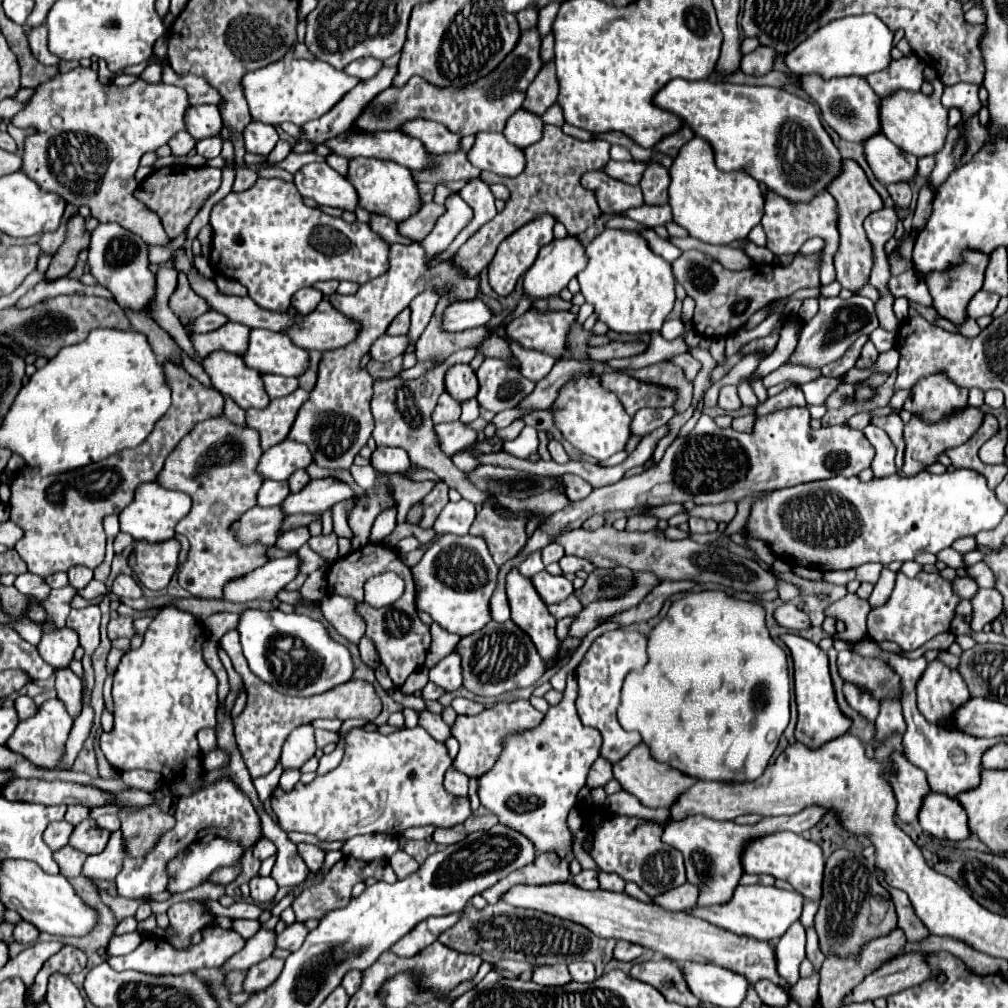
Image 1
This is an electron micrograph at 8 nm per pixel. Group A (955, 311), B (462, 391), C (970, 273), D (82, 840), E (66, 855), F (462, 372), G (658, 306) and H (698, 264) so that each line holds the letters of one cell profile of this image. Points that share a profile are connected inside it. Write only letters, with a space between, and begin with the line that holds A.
A C
B F
D
E
G
H

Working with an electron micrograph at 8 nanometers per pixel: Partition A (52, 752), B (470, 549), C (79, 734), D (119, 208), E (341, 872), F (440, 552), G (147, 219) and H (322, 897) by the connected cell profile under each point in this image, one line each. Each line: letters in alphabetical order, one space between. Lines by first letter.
A
B F
C
D G
E H

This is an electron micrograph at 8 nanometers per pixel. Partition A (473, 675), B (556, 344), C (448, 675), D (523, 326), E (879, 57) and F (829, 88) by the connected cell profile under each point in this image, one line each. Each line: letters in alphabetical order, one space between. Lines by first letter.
A
B D
C
E
F

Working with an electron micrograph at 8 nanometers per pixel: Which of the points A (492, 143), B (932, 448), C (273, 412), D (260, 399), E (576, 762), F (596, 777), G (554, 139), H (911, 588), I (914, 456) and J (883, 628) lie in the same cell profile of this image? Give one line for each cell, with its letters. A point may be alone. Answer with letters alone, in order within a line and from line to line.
A
B I
C
D
E
F
G
H J

